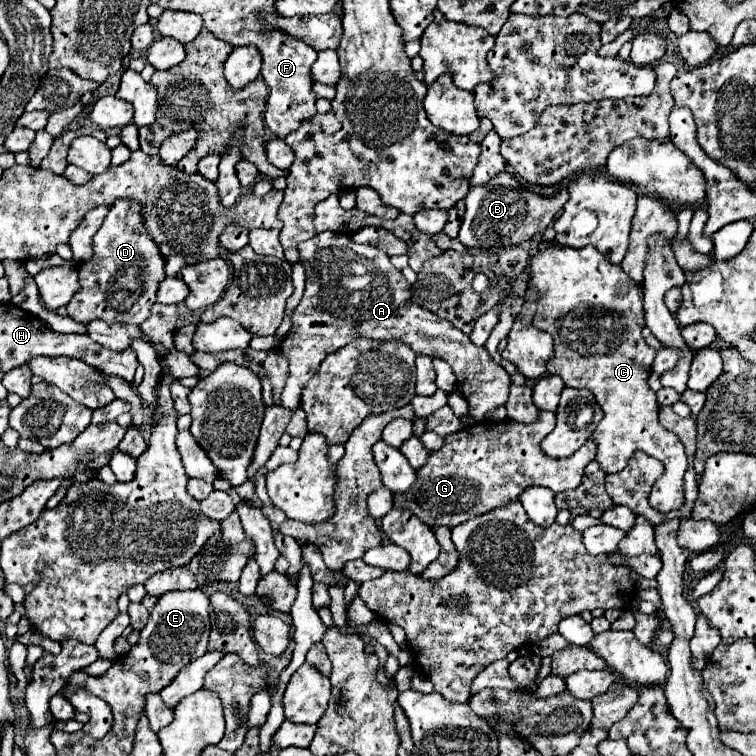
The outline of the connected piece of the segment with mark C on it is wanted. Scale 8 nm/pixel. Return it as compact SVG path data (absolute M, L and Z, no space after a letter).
M548 247L540 249L530 257L528 279L526 285L536 289L540 295L538 311L532 319L534 327L550 333L554 337L556 355L548 363L550 375L560 375L566 387L586 387L596 395L604 411L604 419L598 423L592 441L596 443L596 461L604 469L604 473L618 473L626 467L630 453L644 451L656 459L660 459L666 467L666 473L656 481L650 493L650 505L658 511L672 511L682 505L682 475L688 469L686 453L678 437L666 431L658 423L658 401L656 393L648 387L650 365L656 357L656 349L648 347L642 337L644 329L644 309L642 309L642 285L634 283L620 265L612 265L596 247Z

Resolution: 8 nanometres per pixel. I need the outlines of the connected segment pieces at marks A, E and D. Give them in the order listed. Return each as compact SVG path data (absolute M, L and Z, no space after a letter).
M322 231L316 233L310 241L302 241L298 245L302 267L306 269L306 289L300 299L300 305L292 313L292 329L282 339L282 353L288 357L290 363L290 377L282 391L282 405L286 409L298 409L300 405L300 391L302 387L316 375L320 363L328 353L334 353L336 349L344 347L356 337L370 337L370 339L400 339L412 347L416 355L430 355L440 357L448 361L448 365L454 369L454 375L458 377L458 391L464 395L464 399L470 405L472 417L476 421L482 421L484 415L496 407L506 405L508 391L510 391L510 375L502 365L498 365L486 347L476 347L468 335L458 331L454 325L450 325L444 319L438 319L438 315L432 315L430 311L410 303L410 287L404 279L404 275L390 263L390 257L376 247L370 245L358 245L344 233L334 231Z
M170 591L158 597L156 605L150 609L150 619L146 627L140 631L140 639L132 649L122 657L114 659L112 667L102 677L90 677L82 675L82 671L76 671L68 679L68 687L82 687L90 691L92 695L104 699L112 713L112 733L118 737L134 735L136 723L142 715L142 703L146 693L158 693L164 689L180 669L184 669L188 663L204 655L208 649L208 633L210 633L210 619L208 619L208 607L210 599L200 591Z
M116 201L110 207L102 227L94 235L94 255L88 263L78 265L80 273L80 289L76 291L74 299L68 303L68 315L74 321L88 323L92 319L104 319L106 323L134 323L140 325L148 319L150 307L156 303L156 289L158 283L166 277L164 275L164 259L156 247L156 243L148 237L146 227L140 217L140 207L134 201Z

